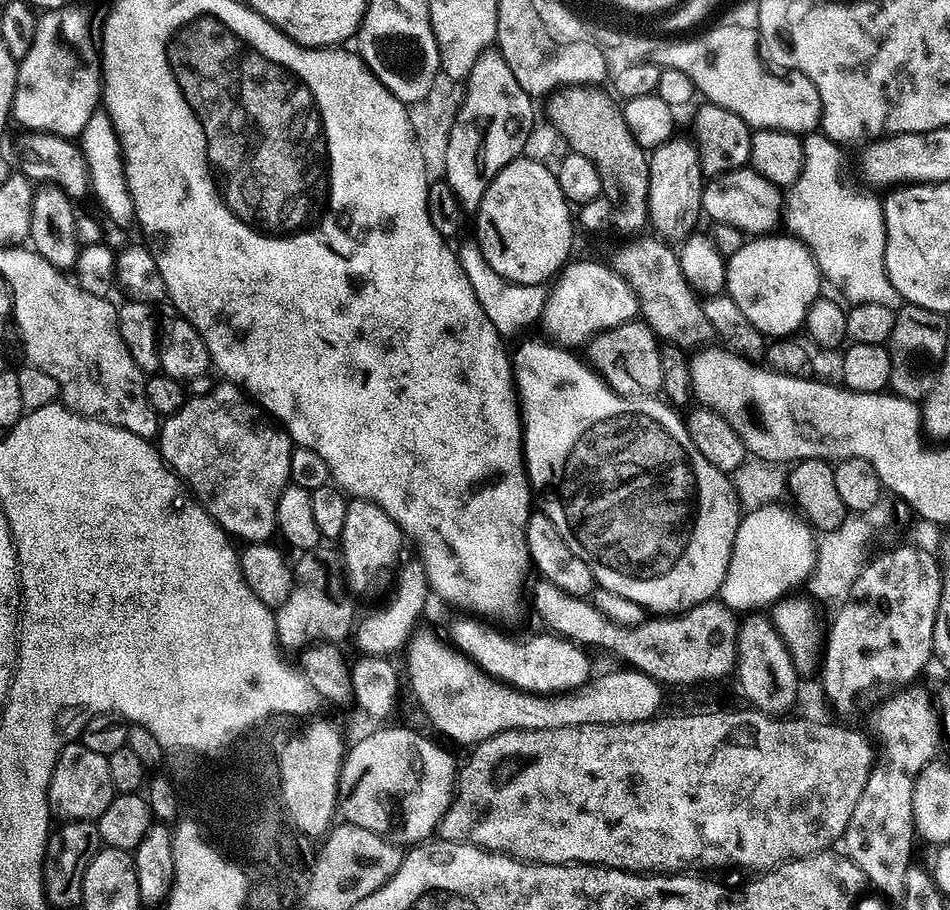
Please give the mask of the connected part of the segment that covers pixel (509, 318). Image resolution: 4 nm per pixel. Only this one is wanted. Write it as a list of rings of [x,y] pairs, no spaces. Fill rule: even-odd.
[[[474,238],[462,241],[460,248],[458,244],[458,255],[466,278],[470,278],[470,286],[474,286],[474,294],[478,294],[482,310],[486,310],[486,318],[494,322],[494,330],[498,330],[502,338],[516,336],[523,328],[539,321],[540,313],[544,310],[544,301],[549,294],[549,289],[544,284],[515,284],[502,278],[502,274],[498,274],[498,270],[494,270],[490,262],[486,262],[480,243]]]

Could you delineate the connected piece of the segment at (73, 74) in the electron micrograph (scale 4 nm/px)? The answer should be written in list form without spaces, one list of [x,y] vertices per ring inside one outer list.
[[[85,27],[80,32],[72,32],[72,40],[80,44],[80,56],[56,56],[56,28],[36,28],[34,42],[26,58],[18,61],[11,119],[18,120],[25,129],[76,138],[86,126],[90,114],[94,114],[101,107],[102,68],[92,68],[92,64],[102,64],[102,60],[98,55],[97,45],[96,48],[92,45],[91,31]]]

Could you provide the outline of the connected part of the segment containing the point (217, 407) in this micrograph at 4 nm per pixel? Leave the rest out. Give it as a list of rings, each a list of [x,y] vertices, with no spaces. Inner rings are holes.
[[[220,382],[210,390],[208,394],[201,396],[193,396],[185,399],[184,404],[180,409],[167,417],[159,425],[158,428],[158,447],[164,461],[168,463],[169,468],[180,477],[181,481],[186,485],[187,491],[191,492],[197,500],[200,501],[202,507],[207,510],[212,519],[228,533],[229,537],[237,538],[241,536],[244,542],[268,542],[273,539],[274,533],[277,531],[276,526],[276,511],[278,510],[278,498],[284,493],[285,488],[290,483],[290,454],[294,447],[291,436],[277,421],[273,420],[251,396],[248,395],[244,389],[239,388],[236,384],[231,382]]]

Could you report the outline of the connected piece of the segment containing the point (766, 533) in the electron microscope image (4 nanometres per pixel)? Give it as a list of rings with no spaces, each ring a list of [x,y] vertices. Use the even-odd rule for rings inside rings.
[[[773,502],[751,509],[736,531],[726,578],[718,596],[737,614],[752,614],[775,605],[777,600],[799,589],[796,587],[807,581],[816,564],[813,529],[794,512],[793,515],[780,506]]]

